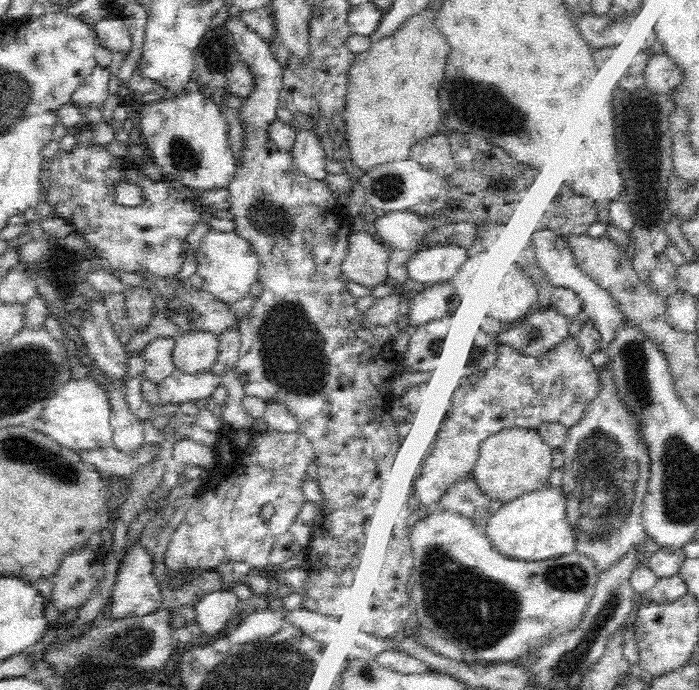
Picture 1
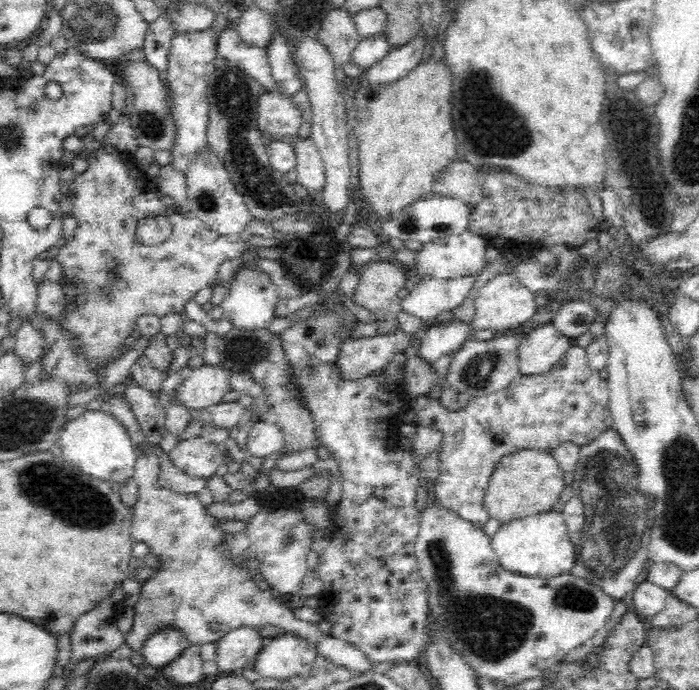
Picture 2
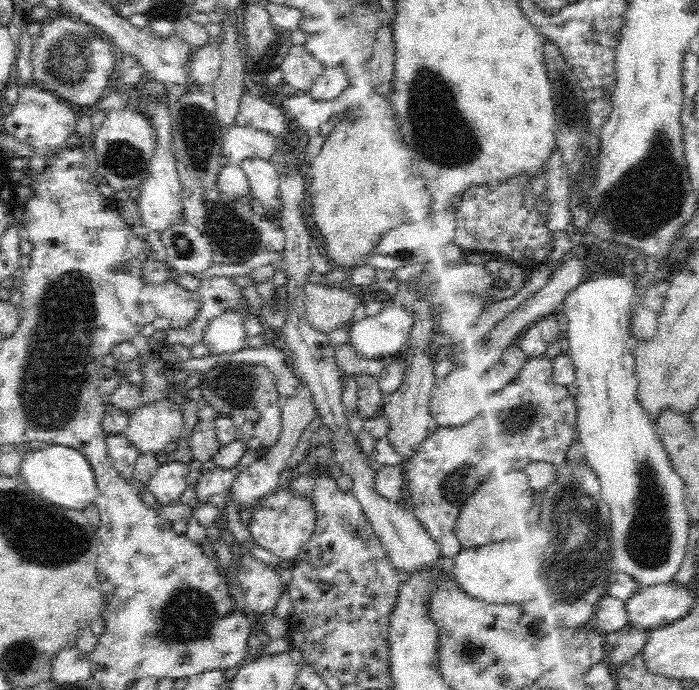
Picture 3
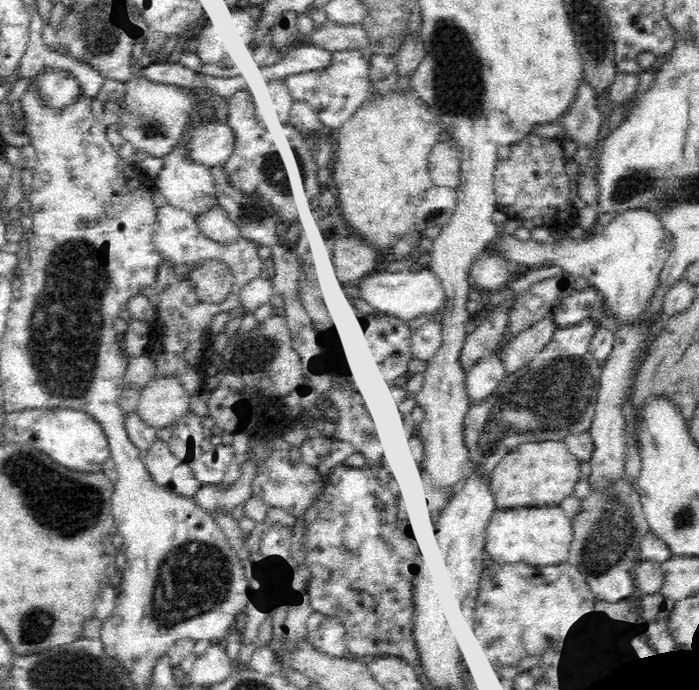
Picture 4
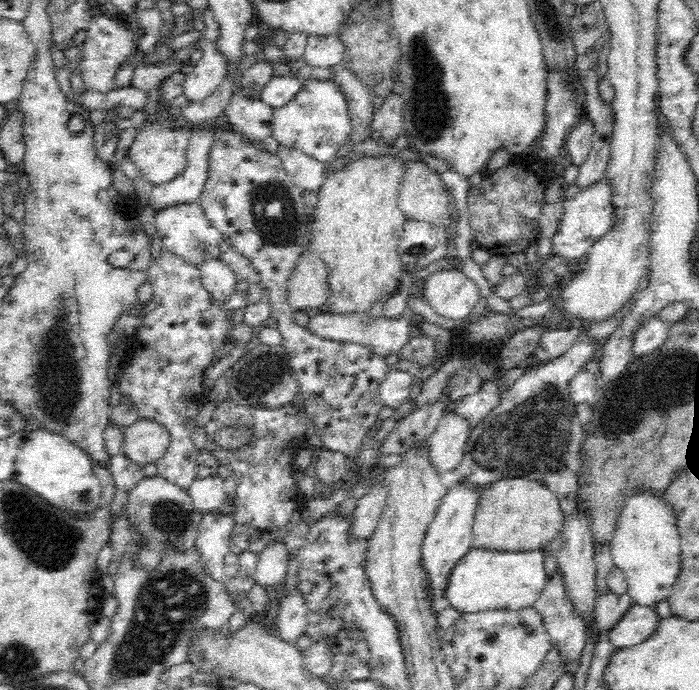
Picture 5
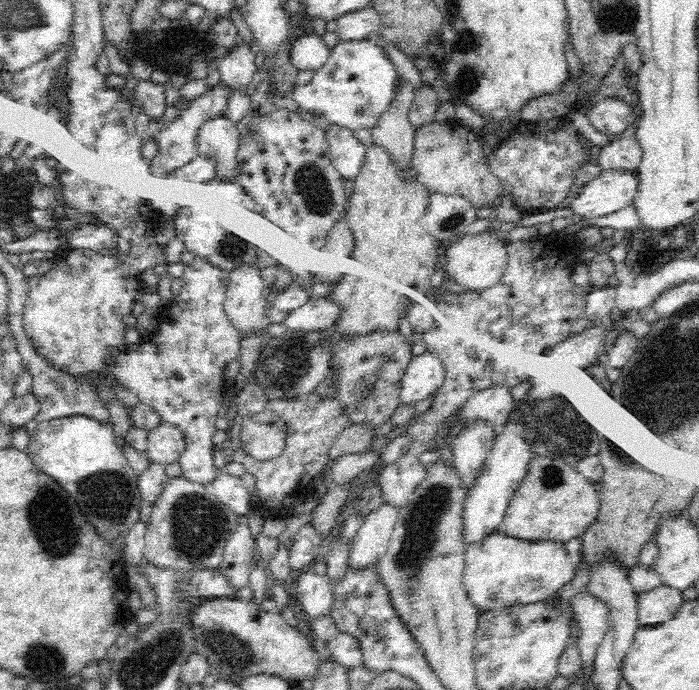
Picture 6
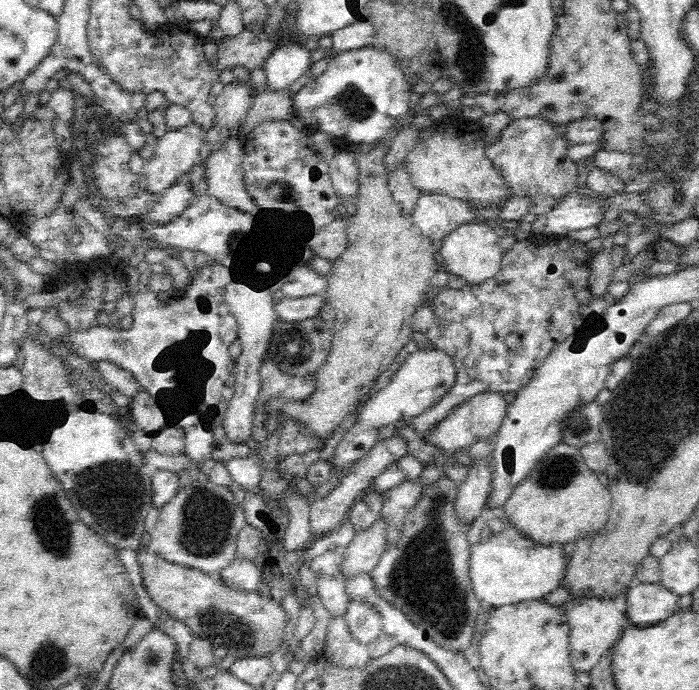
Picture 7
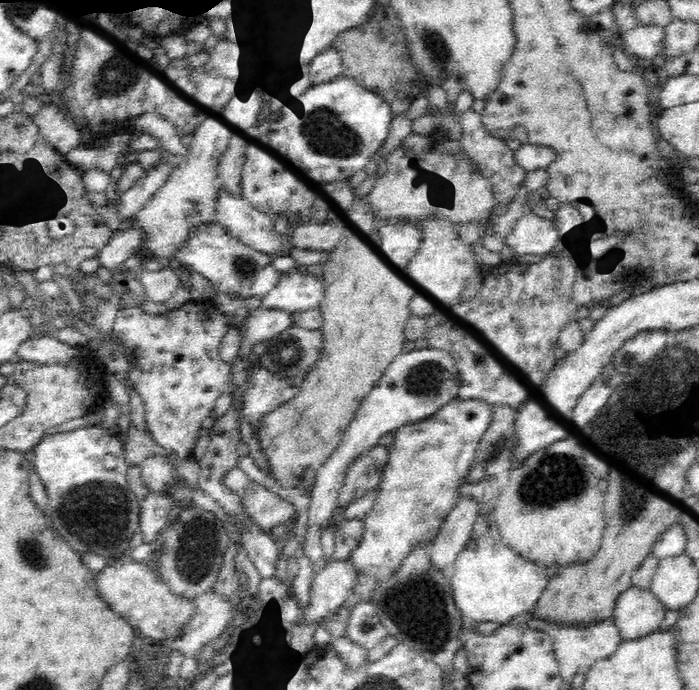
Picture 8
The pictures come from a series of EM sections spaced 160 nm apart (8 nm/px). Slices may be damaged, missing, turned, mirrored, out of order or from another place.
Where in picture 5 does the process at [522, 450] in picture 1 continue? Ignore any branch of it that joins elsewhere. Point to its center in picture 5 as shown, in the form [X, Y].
[515, 517]

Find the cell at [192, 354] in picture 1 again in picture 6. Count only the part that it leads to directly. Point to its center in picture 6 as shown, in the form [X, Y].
[166, 443]

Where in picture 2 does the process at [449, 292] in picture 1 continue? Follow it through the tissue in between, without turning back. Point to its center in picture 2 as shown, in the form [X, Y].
[436, 340]

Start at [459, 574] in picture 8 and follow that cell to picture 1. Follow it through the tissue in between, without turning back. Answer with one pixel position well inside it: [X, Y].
[534, 528]

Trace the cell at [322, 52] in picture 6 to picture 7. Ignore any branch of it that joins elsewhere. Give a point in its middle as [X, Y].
[287, 65]

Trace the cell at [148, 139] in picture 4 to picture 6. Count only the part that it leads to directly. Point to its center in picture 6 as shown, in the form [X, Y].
[217, 138]

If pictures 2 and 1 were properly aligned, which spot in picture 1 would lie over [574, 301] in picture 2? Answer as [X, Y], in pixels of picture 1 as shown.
[570, 285]

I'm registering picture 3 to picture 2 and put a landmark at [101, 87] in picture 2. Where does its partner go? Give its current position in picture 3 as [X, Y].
[62, 118]

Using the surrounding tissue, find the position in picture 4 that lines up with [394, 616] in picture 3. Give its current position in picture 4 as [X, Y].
[409, 582]

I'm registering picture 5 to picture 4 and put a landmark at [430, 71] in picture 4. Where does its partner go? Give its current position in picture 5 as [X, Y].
[412, 106]

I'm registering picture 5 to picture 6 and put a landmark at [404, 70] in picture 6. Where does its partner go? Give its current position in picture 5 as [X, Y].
[368, 104]

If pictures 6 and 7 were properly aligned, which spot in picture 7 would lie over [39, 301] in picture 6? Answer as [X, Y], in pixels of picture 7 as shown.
[40, 299]

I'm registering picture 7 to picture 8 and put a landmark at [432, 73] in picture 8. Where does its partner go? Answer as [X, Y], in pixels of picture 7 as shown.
[462, 46]

